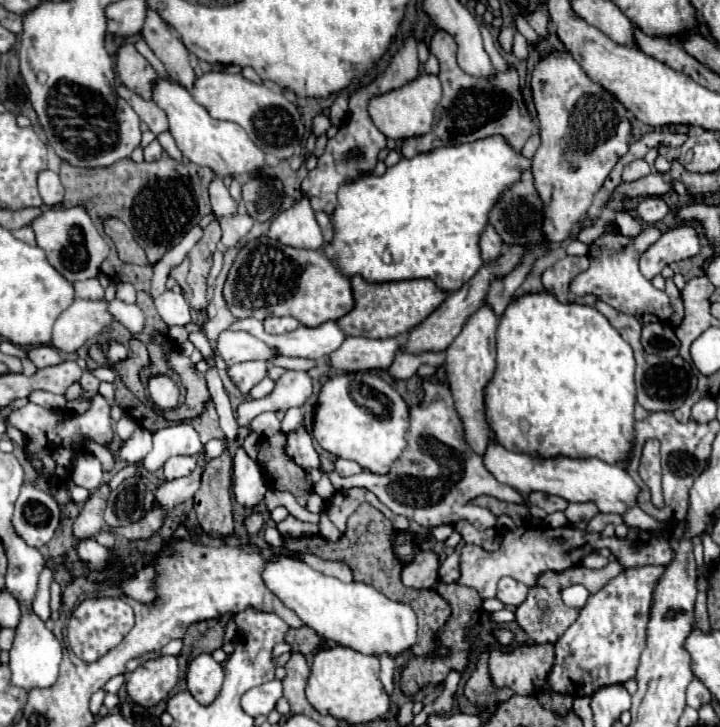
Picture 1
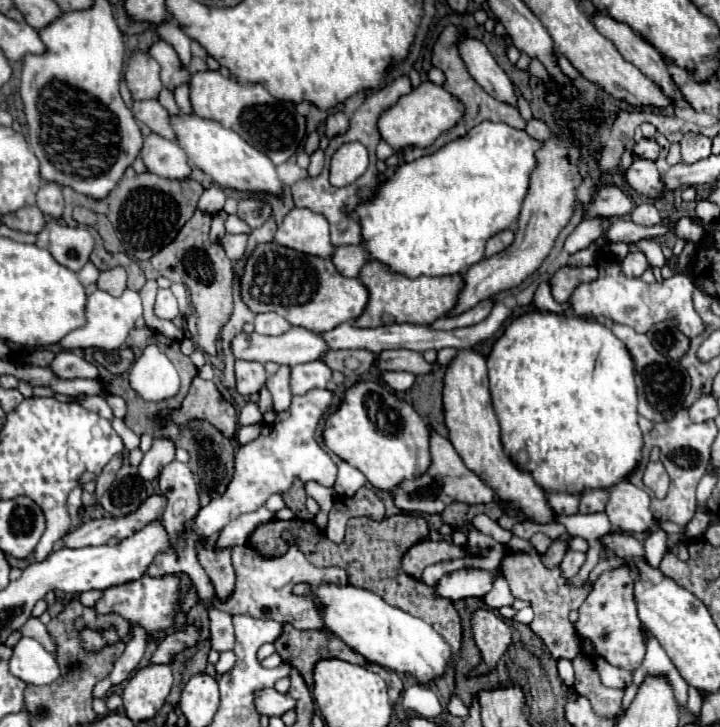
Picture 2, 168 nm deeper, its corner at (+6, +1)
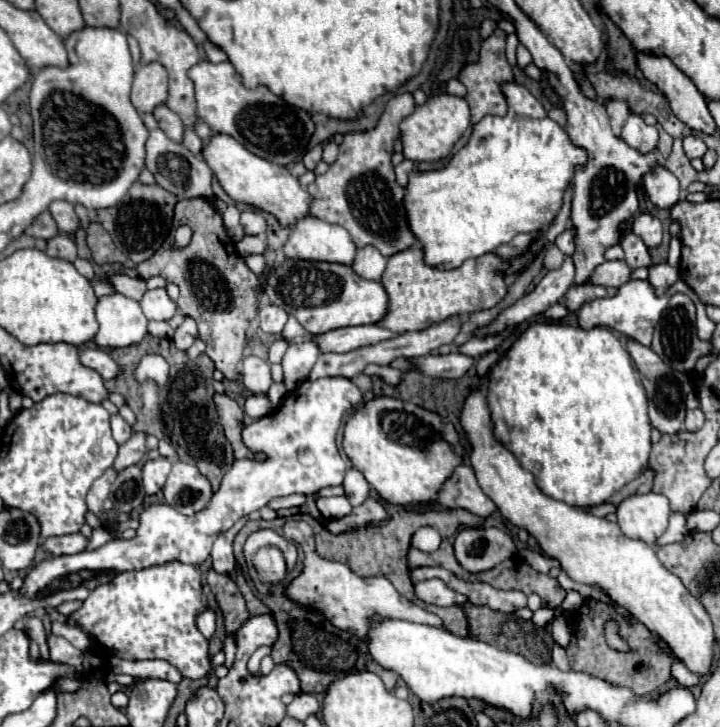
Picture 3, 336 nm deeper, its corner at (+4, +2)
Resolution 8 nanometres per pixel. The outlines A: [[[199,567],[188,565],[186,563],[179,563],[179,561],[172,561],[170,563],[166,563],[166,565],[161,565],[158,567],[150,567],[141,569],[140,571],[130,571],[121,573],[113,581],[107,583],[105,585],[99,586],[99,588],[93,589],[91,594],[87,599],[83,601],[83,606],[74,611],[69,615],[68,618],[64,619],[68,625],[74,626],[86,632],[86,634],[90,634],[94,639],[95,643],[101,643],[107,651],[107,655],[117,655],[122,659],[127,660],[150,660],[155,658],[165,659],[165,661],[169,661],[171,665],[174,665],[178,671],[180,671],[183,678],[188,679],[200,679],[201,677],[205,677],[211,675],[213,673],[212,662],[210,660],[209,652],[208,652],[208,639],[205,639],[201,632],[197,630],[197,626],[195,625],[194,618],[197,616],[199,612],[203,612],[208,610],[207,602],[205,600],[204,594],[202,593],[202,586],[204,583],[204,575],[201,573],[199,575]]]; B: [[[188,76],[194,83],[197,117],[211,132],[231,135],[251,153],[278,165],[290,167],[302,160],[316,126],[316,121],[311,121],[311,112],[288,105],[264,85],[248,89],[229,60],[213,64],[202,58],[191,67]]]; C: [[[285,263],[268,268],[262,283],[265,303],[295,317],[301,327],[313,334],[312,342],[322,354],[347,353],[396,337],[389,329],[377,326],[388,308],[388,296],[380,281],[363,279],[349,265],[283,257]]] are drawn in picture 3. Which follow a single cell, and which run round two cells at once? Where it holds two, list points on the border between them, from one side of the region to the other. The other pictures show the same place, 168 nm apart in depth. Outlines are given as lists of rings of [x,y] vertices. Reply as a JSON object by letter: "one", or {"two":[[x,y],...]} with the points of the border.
{"A":"one","B":"one","C":{"two":[[376,324],[356,324],[313,334]]}}

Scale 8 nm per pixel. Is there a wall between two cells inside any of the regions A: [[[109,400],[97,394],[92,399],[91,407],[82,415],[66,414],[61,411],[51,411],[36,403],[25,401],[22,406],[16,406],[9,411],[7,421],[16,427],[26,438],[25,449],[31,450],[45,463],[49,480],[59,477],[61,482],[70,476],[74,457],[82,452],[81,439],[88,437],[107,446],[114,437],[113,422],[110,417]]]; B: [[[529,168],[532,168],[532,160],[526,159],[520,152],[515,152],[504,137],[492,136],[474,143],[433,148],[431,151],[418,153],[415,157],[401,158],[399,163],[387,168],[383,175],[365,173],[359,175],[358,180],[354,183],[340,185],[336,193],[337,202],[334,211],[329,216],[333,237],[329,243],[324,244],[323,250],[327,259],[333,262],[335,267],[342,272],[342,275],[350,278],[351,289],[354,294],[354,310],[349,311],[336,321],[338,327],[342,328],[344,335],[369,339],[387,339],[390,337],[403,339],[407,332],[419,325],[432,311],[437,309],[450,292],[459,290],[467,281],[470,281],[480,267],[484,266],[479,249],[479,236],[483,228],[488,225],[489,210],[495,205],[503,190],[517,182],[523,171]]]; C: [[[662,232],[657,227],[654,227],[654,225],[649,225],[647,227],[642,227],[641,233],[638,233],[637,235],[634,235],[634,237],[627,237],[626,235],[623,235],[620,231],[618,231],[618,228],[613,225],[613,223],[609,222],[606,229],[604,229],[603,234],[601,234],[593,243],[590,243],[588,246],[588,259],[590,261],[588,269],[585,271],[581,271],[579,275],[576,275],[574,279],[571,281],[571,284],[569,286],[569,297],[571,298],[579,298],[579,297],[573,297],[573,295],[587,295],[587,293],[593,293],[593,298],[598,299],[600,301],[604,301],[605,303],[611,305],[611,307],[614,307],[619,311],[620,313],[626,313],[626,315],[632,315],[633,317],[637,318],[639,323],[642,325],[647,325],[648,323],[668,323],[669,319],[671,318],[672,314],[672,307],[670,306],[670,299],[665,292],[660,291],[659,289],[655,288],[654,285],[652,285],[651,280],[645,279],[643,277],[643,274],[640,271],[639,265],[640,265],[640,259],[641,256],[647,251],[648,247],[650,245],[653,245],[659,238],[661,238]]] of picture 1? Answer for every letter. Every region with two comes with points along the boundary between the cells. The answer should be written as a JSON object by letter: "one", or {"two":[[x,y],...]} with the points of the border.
{"A":"one","B":{"two":[[350,278],[353,275],[360,275],[368,282],[428,278],[447,294]]},"C":"one"}

